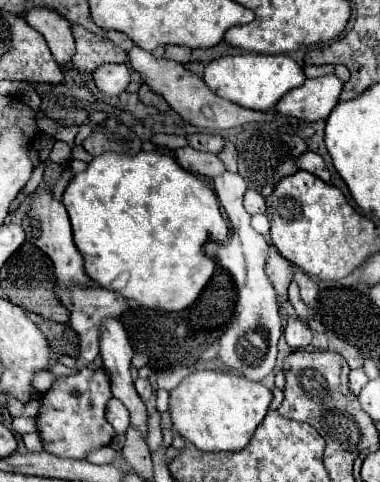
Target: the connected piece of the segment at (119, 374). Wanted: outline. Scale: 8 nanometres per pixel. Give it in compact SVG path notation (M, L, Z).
M114 317L104 319L100 325L100 357L104 361L104 369L110 377L112 397L120 399L128 407L130 419L132 419L130 425L144 431L148 415L146 415L146 407L144 407L142 399L138 397L134 383L132 383L132 375L130 375L132 355L134 355L134 351L130 347L124 325Z

